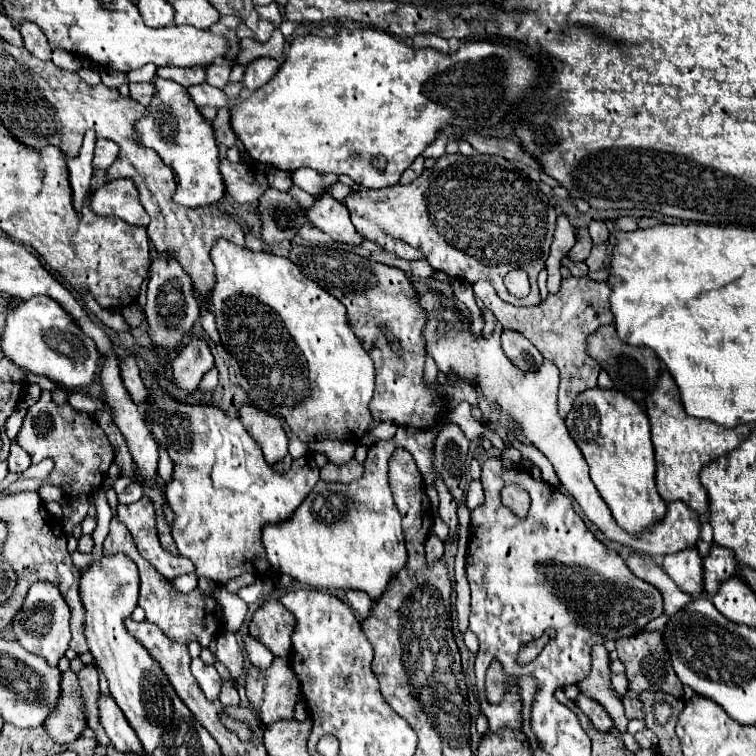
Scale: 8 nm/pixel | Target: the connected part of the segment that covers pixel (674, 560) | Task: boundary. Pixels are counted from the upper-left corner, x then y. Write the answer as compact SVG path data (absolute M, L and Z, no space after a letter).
M696 549L668 555L664 557L662 565L668 577L678 585L680 591L684 591L690 597L704 595L704 577L702 577L704 567L702 567L702 559Z

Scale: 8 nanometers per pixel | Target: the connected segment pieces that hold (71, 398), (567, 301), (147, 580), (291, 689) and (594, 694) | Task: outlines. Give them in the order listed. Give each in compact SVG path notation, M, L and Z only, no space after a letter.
M80 391L68 393L67 400L74 409L84 409L88 413L92 413L96 409L104 409L104 403L100 399L92 399L92 397L88 397L88 395L80 393Z
M566 277L562 279L562 289L556 295L548 295L536 307L514 307L502 301L490 283L474 283L474 295L484 301L484 305L494 313L504 329L520 331L532 345L560 369L560 389L558 389L558 413L566 417L578 393L596 387L600 365L586 353L586 337L600 325L614 323L610 311L610 287L608 283L598 283L588 277Z
M112 519L110 523L110 533L104 541L104 551L106 553L124 553L128 555L140 571L140 601L138 605L146 611L146 619L154 625L158 625L164 635L176 643L188 645L190 641L198 641L198 643L212 643L214 637L218 637L224 631L224 609L222 605L214 599L214 595L206 595L200 589L192 591L192 593L180 593L176 591L168 579L164 579L136 549L136 543L130 535L130 531L124 527L124 523L120 523L118 519Z
M276 657L268 669L250 667L246 673L246 697L264 725L292 719L298 693L300 685L288 667L288 659Z
M594 645L592 647L592 671L586 679L578 681L576 687L580 689L580 693L584 693L590 699L596 699L612 717L614 727L618 727L620 731L626 731L626 715L624 715L624 707L622 701L618 697L614 697L612 687L610 687L610 669L608 669L608 651L604 645Z

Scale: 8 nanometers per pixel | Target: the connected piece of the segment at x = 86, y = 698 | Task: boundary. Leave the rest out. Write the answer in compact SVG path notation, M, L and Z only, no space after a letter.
M90 663L84 665L78 671L78 681L80 681L80 699L82 699L82 709L86 715L88 727L96 733L96 741L100 745L110 745L110 739L106 731L100 727L100 709L98 709L98 699L100 699L100 687L98 687L98 669Z

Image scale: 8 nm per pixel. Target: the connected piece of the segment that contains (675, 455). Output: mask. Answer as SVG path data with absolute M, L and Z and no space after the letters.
M660 371L658 385L646 397L646 415L652 427L652 443L654 443L654 457L656 457L656 487L660 497L666 503L684 501L696 513L708 511L708 497L706 489L702 487L698 473L702 465L708 465L720 455L736 449L750 433L750 425L740 425L738 429L726 429L706 419L696 419L686 415L682 403L678 401L678 387L672 375Z

